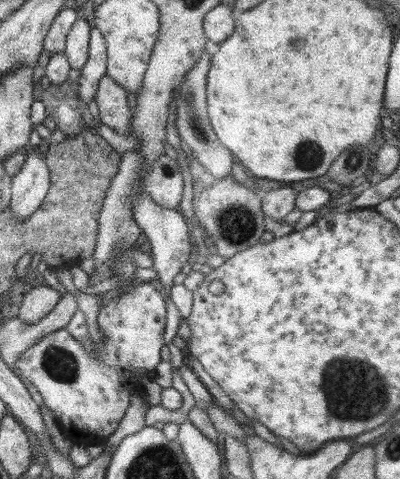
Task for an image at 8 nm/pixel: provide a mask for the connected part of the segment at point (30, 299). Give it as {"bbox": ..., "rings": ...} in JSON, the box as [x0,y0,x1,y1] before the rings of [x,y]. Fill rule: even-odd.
{"bbox":[17,280,60,323],"rings":[[[38,280],[25,295],[17,317],[24,322],[36,323],[54,309],[60,298],[60,291]]]}

